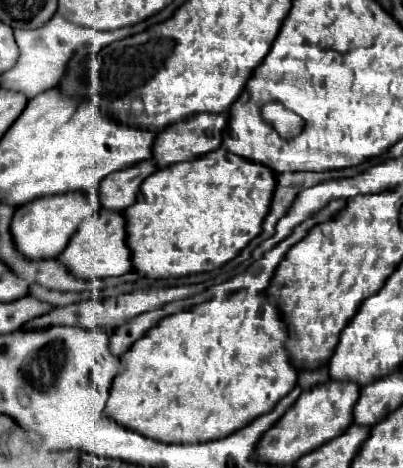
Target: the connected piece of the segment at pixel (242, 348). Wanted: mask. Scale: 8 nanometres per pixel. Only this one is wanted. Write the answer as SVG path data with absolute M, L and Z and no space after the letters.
M260 292L256 296L250 296L250 298L246 298L242 294L230 294L222 300L210 300L210 302L194 306L192 310L166 316L154 328L150 328L140 340L136 340L126 354L120 356L122 370L118 372L118 376L112 382L112 394L118 398L118 402L108 408L108 416L114 422L118 422L120 426L124 426L132 432L138 432L142 436L148 436L152 440L160 440L164 444L198 444L198 442L210 442L210 440L216 440L216 438L224 438L232 432L244 428L246 424L250 424L256 416L270 412L276 406L276 402L280 398L284 398L296 386L298 372L290 364L286 344L288 344L286 324L280 320L280 312L276 310L276 306L272 306L272 300L264 292Z

